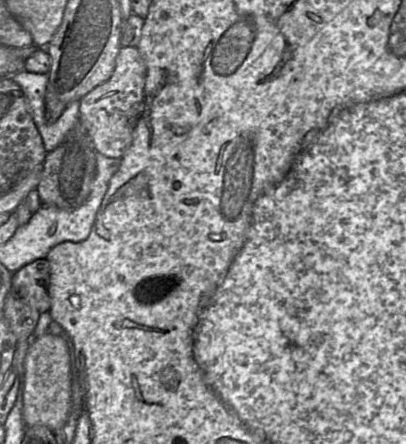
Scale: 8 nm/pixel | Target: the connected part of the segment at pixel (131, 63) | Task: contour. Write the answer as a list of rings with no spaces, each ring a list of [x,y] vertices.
[[[121,47],[111,77],[80,99],[79,121],[85,126],[95,152],[121,158],[132,143],[133,131],[144,109],[146,66],[137,47]]]

